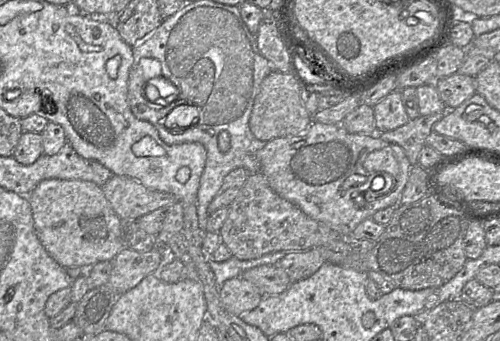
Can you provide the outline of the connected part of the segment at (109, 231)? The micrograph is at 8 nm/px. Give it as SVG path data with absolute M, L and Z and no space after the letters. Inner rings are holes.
M45 179L29 193L28 200L40 242L64 268L112 261L125 247L125 223L109 204L102 187L94 182Z

